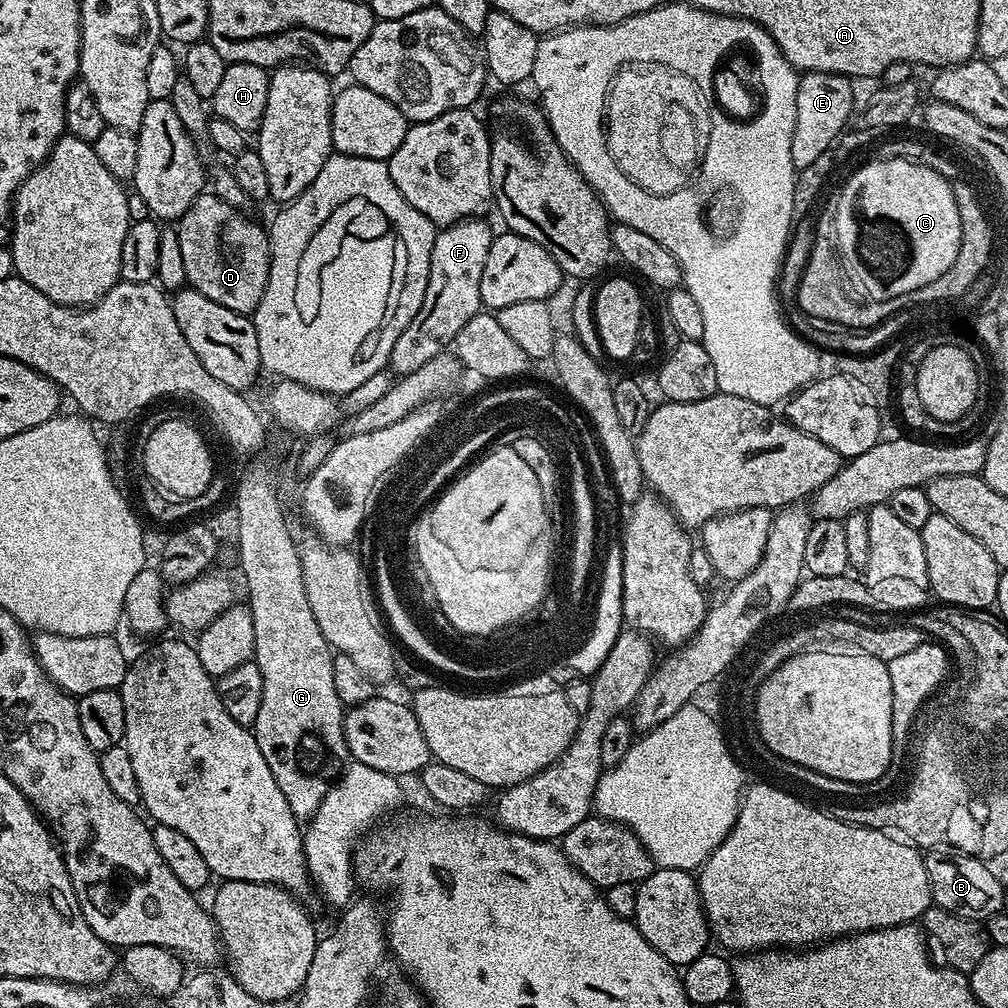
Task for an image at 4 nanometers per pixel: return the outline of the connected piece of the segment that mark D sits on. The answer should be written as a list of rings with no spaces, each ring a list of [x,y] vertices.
[[[202,194],[186,210],[186,214],[178,221],[180,245],[182,246],[182,262],[186,265],[188,284],[197,288],[206,298],[218,302],[218,306],[226,306],[226,310],[234,310],[251,314],[256,311],[258,302],[266,290],[268,281],[268,233],[259,228],[254,221],[234,205],[228,205],[222,198],[213,194]]]

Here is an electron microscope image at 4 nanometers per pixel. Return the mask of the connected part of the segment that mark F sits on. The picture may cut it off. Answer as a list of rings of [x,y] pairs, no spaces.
[[[484,218],[460,220],[437,231],[430,250],[430,274],[422,306],[418,314],[410,318],[410,326],[398,334],[394,350],[390,350],[387,367],[397,377],[414,374],[414,370],[426,366],[430,358],[441,355],[447,349],[444,347],[455,341],[458,330],[482,311],[482,270],[494,235],[494,229],[486,221]]]

